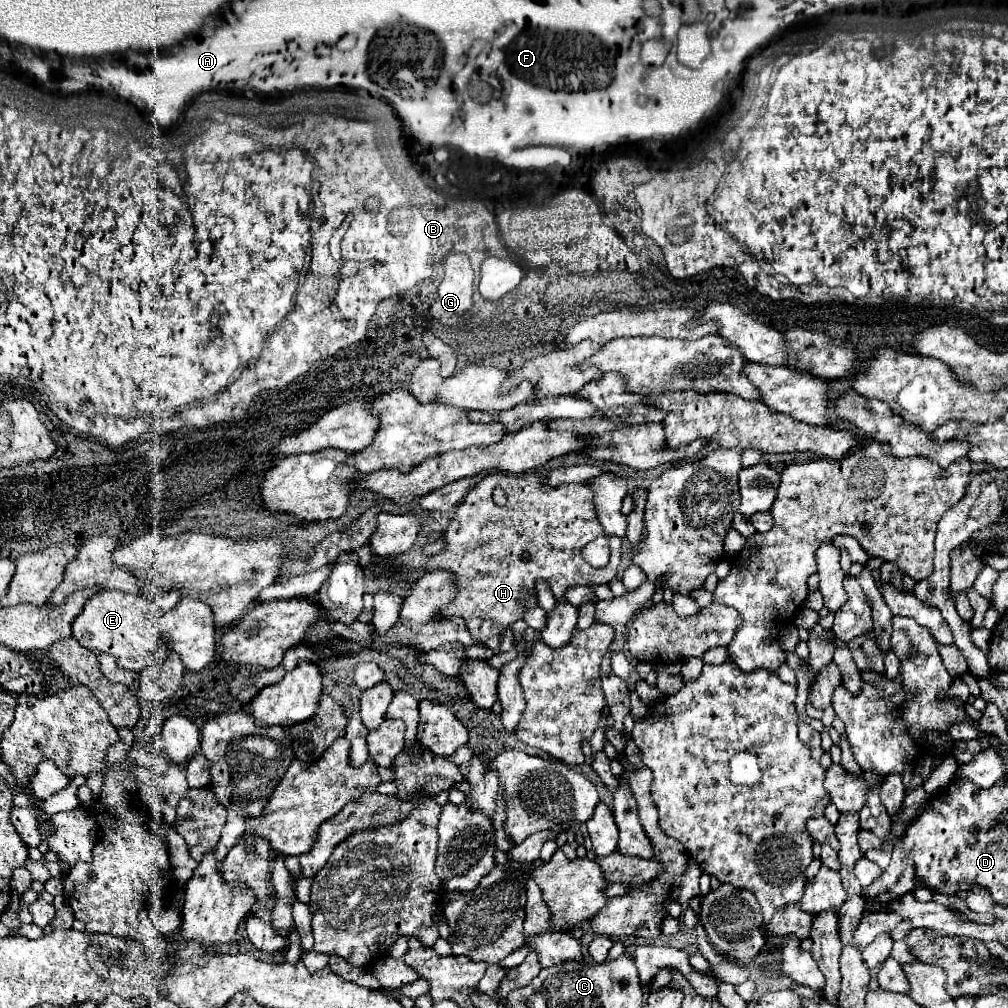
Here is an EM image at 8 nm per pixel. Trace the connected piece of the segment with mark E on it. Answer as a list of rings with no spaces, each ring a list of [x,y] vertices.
[[[103,590],[95,596],[91,596],[79,616],[75,616],[71,624],[73,636],[89,650],[93,652],[107,652],[115,656],[121,668],[139,672],[147,668],[151,662],[155,662],[155,654],[161,652],[163,640],[157,626],[147,622],[147,598],[145,596],[133,596],[129,592],[121,590]]]

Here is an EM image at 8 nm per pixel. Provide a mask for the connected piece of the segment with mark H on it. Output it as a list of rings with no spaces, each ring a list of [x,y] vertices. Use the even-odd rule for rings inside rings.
[[[527,472],[527,474],[489,474],[485,476],[457,506],[455,516],[451,518],[447,530],[445,530],[445,552],[439,552],[437,556],[429,556],[425,570],[439,570],[445,568],[451,572],[451,576],[457,582],[457,596],[453,598],[443,612],[435,616],[435,620],[441,618],[453,618],[461,616],[463,620],[483,620],[483,622],[465,622],[469,634],[475,642],[485,644],[487,648],[495,650],[499,648],[499,634],[503,628],[513,626],[515,620],[523,618],[525,610],[535,606],[537,594],[535,594],[535,582],[539,578],[545,578],[551,586],[557,600],[563,598],[565,590],[577,584],[607,584],[613,576],[617,576],[619,556],[621,556],[621,538],[609,536],[611,540],[611,560],[605,568],[591,568],[581,556],[581,550],[585,544],[593,542],[595,538],[603,536],[603,528],[595,516],[595,504],[593,504],[593,492],[587,484],[563,484],[559,488],[553,488],[545,480],[545,472]],[[495,488],[503,488],[507,494],[507,504],[499,506],[493,502],[491,492]],[[529,552],[529,560],[523,560],[521,554]]]

